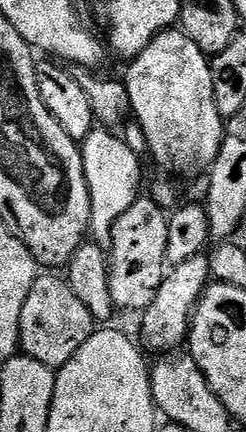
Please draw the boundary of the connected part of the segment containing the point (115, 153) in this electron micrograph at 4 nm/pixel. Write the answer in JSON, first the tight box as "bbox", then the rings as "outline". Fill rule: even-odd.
{"bbox":[80,129,141,247],"outline":[[[96,129],[82,140],[80,148],[86,183],[90,191],[89,237],[100,247],[111,243],[111,231],[117,218],[136,202],[141,193],[140,156],[128,146],[124,138],[114,135],[110,130]]]}

